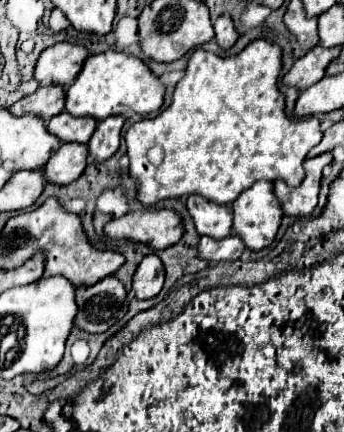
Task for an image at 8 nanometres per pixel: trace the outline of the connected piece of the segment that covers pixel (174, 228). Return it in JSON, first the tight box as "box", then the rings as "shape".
{"box":[105,209,183,249],"shape":[[[141,209],[113,219],[105,225],[105,233],[113,239],[133,239],[151,249],[167,249],[175,245],[183,233],[183,219],[171,209]]]}

